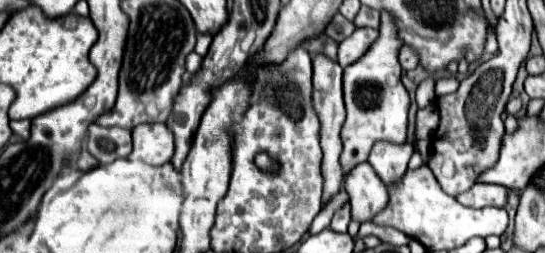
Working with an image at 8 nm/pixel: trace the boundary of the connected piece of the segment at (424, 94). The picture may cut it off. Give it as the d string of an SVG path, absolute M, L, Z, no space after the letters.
M426 77L418 89L416 89L415 100L418 108L424 108L434 102L436 95L434 95L434 85L436 85L436 77Z

